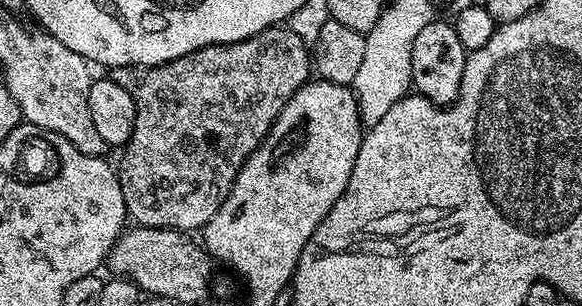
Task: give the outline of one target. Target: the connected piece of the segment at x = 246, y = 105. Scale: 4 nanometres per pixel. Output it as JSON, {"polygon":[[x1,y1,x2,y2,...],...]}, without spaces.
{"polygon":[[290,27,263,29,257,35,253,35,249,39,238,41,237,43,201,47,189,55,181,55,177,59,167,61,163,65,149,65,146,67,142,65,114,66,109,73,110,80,117,82,121,87,132,90,137,102,133,135,131,136,131,140,122,146,123,169,120,168,118,170,119,182,121,183,121,191,125,199,128,218,138,226,149,229,202,230,203,226,209,223,209,219,213,219,213,215,217,215,217,207,221,207,221,203,225,203,225,199,231,190,231,184,237,179,241,167,247,162,249,155,253,155,253,151,265,140,268,131,270,131,277,119,277,115,281,115,285,103,289,103,289,99,293,94,302,85,307,84,312,73,313,57,309,52,309,47]]}

